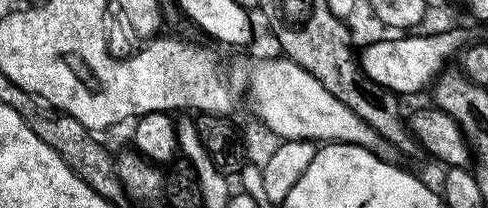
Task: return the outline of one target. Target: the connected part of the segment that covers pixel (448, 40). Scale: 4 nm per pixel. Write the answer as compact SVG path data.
M439 31L436 35L407 33L404 39L379 39L368 45L358 56L359 66L374 83L394 91L400 97L415 95L432 86L444 70L445 64L464 50L468 42L463 31Z

